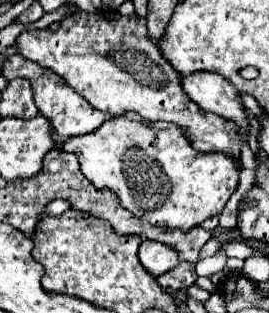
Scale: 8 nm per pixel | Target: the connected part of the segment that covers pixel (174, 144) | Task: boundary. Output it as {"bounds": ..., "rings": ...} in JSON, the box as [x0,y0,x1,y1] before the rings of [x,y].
{"bounds":[62,113,240,231],"rings":[[[136,113],[108,119],[100,129],[96,129],[96,133],[70,137],[62,145],[62,151],[72,151],[78,157],[84,177],[88,177],[88,181],[92,181],[96,189],[110,189],[124,209],[156,227],[190,231],[208,217],[220,215],[230,195],[238,187],[240,169],[236,161],[224,157],[222,153],[198,153],[196,149],[192,149],[192,145],[188,145],[184,133],[180,133],[180,129],[176,129],[174,125],[150,125],[136,117]]]}

